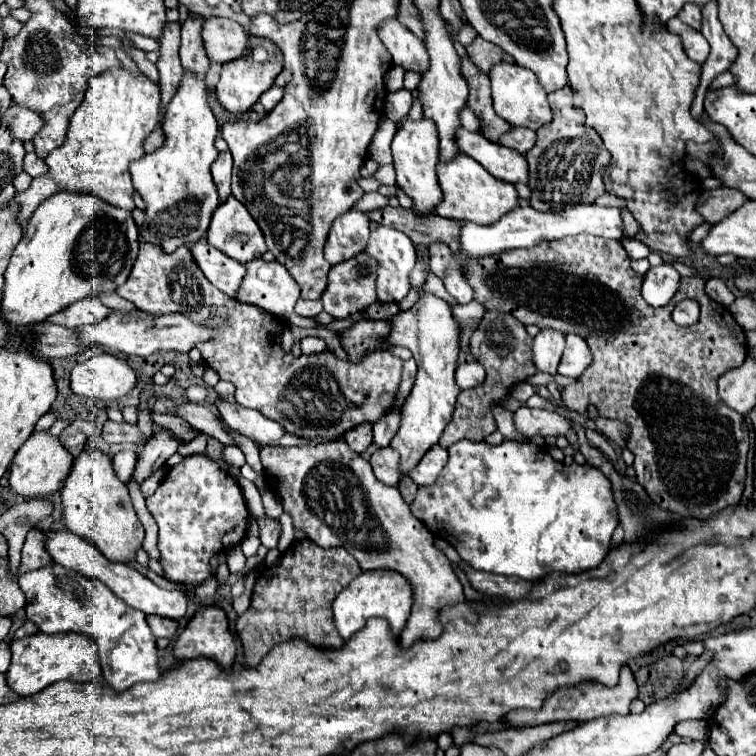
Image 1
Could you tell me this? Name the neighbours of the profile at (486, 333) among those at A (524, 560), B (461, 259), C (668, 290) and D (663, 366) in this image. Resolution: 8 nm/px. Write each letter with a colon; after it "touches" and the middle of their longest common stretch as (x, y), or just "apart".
A: touches (466, 439)
B: apart
C: apart
D: touches (507, 313)

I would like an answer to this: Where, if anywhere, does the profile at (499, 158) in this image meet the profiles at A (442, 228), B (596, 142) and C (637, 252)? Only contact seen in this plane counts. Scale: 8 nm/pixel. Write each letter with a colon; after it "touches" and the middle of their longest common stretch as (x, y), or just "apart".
A: apart
B: touches (527, 168)
C: apart

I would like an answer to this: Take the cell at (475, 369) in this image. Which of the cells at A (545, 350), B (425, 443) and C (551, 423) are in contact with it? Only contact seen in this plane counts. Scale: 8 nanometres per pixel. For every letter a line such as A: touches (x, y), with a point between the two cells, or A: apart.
A: apart
B: touches (455, 378)
C: apart

